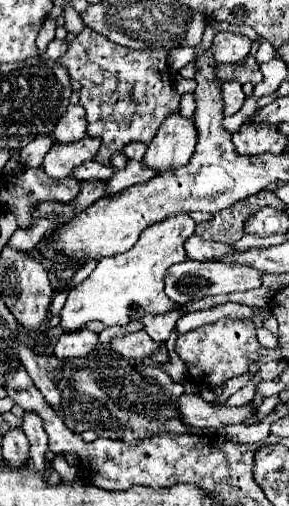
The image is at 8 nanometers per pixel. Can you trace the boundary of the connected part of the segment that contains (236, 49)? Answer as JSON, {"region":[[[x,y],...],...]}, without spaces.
{"region":[[[219,32],[213,38],[213,56],[221,62],[239,62],[249,54],[251,40],[243,34],[233,32]]]}

